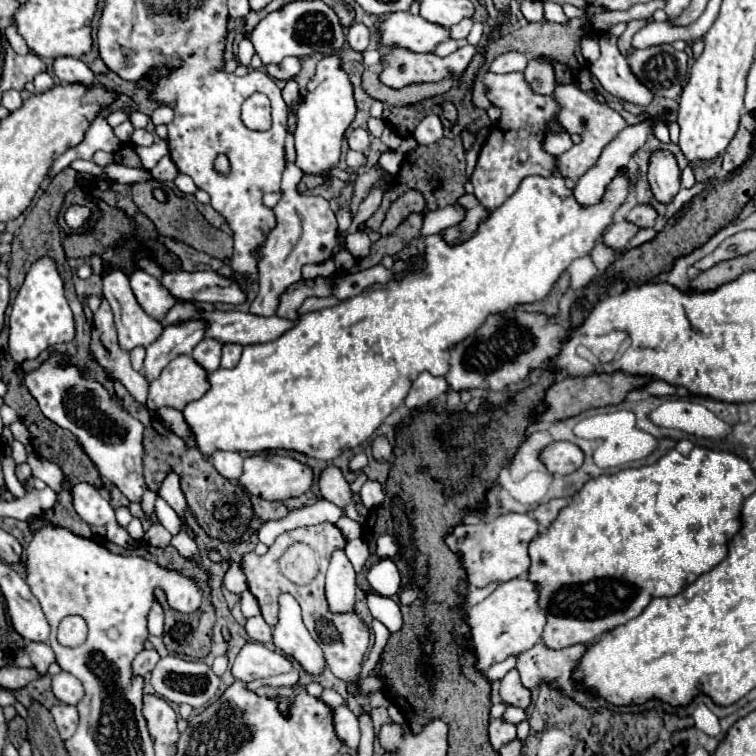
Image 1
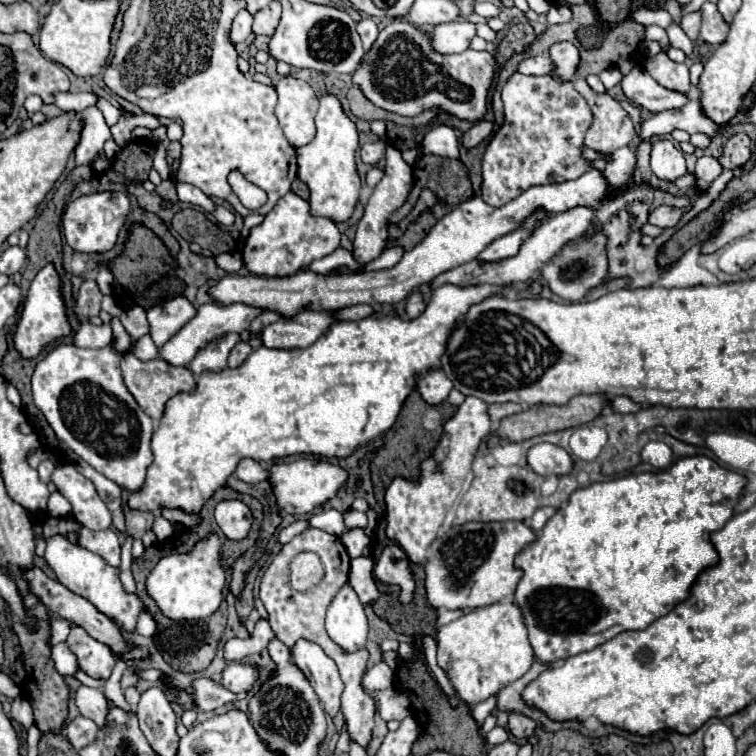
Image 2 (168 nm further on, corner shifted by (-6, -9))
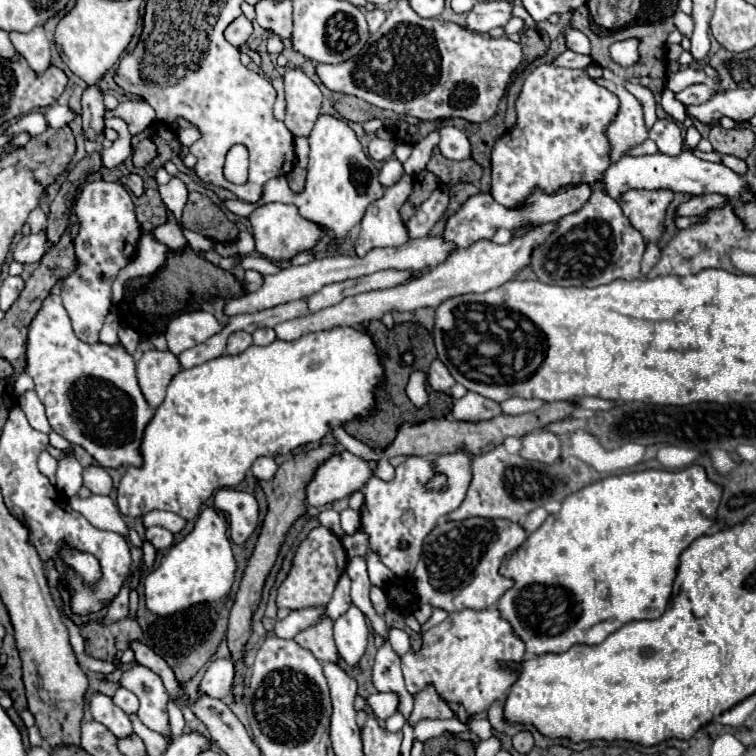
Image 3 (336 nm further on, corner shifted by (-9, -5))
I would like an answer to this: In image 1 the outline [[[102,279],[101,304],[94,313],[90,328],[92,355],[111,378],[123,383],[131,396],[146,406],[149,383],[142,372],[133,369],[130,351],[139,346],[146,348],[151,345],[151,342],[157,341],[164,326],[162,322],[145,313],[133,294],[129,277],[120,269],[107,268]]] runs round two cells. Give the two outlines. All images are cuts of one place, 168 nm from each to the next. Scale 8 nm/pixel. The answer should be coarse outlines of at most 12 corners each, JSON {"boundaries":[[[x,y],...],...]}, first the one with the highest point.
{"boundaries":[[[107,268],[102,298],[110,303],[120,347],[146,348],[163,332],[145,313],[129,277]],[[101,297],[90,349],[111,378],[146,406],[148,380],[120,347],[112,309]]]}

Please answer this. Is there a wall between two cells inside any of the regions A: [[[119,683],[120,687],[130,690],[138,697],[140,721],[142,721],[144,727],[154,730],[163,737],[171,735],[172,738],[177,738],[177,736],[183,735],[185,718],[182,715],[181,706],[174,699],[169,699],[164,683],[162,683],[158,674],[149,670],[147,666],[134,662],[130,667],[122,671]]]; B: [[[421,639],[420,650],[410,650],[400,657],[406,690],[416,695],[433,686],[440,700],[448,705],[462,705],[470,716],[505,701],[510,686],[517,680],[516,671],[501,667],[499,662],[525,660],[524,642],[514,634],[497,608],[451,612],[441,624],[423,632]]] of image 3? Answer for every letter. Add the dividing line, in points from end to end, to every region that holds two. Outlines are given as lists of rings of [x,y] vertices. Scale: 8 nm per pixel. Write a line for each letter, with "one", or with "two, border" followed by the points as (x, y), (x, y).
A: two, border (169, 699), (165, 705), (165, 712), (170, 734)
B: one

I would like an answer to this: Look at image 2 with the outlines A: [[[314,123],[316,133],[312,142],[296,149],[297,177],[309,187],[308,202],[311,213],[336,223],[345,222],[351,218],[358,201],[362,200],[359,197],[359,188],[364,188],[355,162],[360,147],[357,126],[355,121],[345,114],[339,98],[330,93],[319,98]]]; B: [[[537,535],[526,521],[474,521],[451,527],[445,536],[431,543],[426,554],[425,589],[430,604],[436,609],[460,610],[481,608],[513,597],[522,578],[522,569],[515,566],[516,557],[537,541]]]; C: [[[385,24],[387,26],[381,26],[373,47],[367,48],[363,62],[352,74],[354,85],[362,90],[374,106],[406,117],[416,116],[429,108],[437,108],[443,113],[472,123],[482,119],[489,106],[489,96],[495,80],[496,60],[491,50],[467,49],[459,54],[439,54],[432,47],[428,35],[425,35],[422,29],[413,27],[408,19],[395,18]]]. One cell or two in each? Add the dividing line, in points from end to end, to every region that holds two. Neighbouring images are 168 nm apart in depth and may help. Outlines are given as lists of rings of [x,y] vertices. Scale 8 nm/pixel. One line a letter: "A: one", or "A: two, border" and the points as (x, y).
A: one
B: one
C: one

